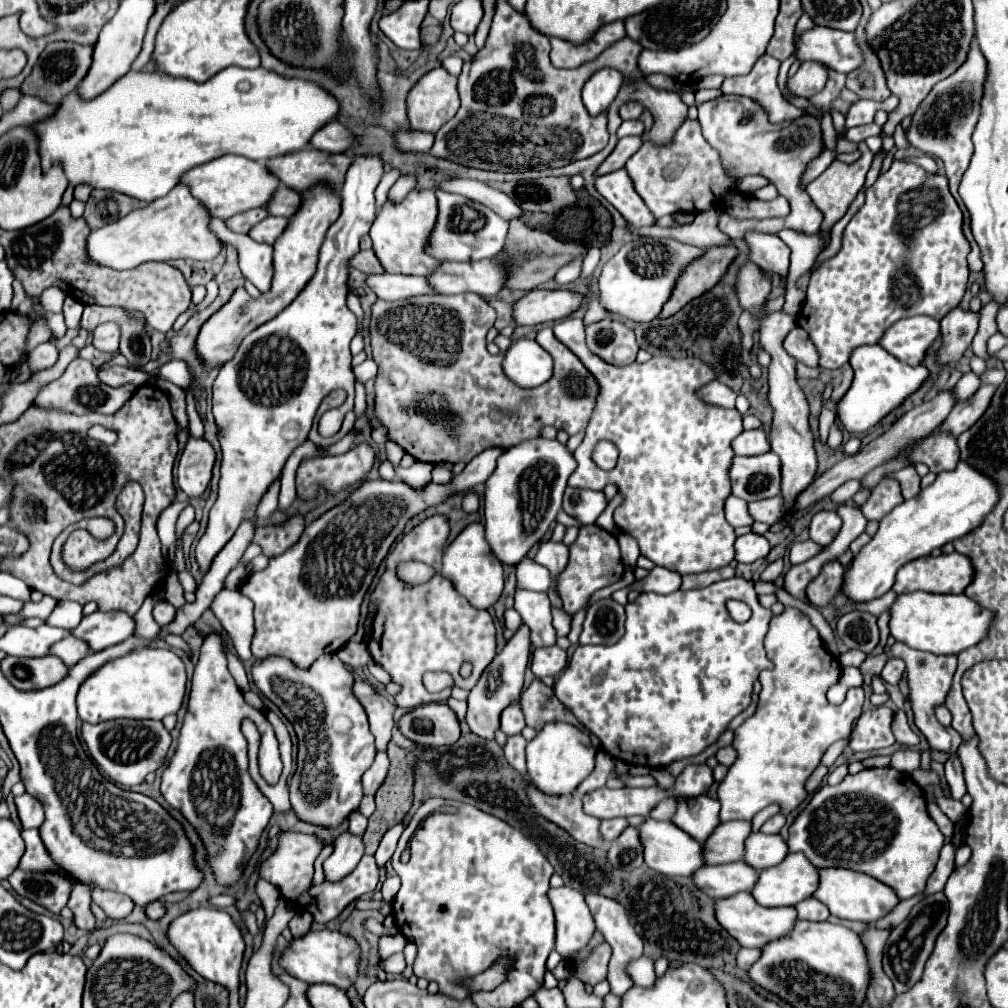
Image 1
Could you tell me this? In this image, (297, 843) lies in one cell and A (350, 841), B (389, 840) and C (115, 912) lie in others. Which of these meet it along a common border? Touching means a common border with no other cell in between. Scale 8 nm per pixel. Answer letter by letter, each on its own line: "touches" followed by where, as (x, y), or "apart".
A: touches (348, 874)
B: touches (375, 861)
C: apart

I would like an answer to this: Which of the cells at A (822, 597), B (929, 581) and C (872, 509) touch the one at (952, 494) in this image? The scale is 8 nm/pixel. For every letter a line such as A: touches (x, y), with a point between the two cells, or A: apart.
A: touches (842, 579)
B: touches (904, 564)
C: touches (892, 509)

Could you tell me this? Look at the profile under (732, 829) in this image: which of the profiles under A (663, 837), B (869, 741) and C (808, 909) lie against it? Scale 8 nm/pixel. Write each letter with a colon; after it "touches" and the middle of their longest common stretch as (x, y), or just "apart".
A: touches (702, 855)
B: apart
C: apart

